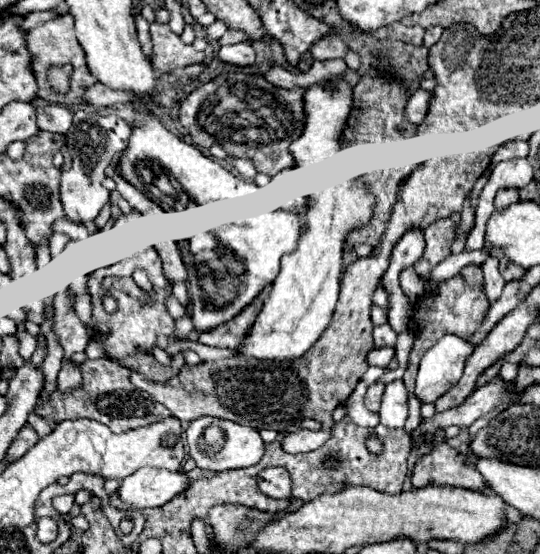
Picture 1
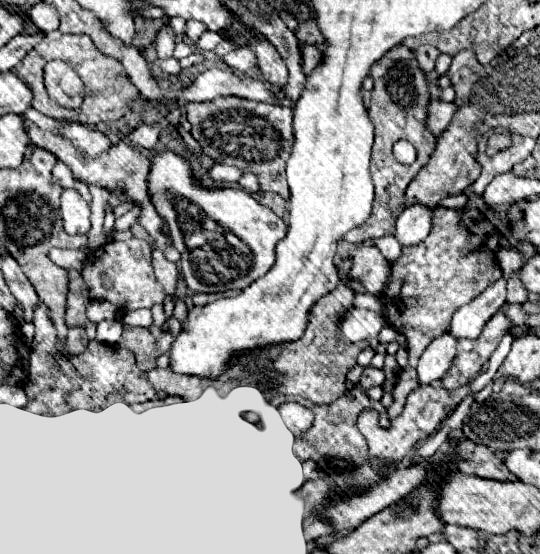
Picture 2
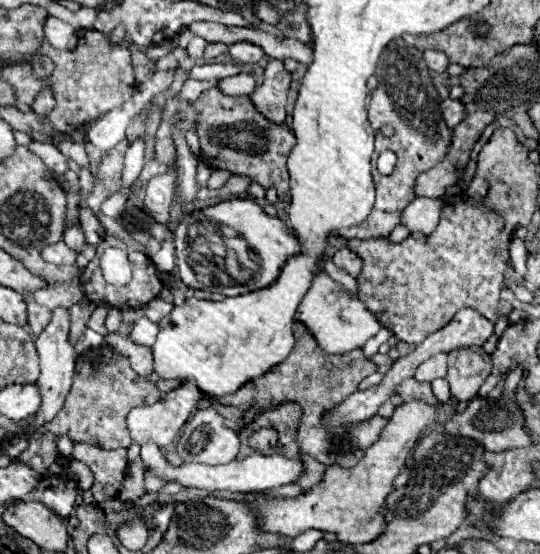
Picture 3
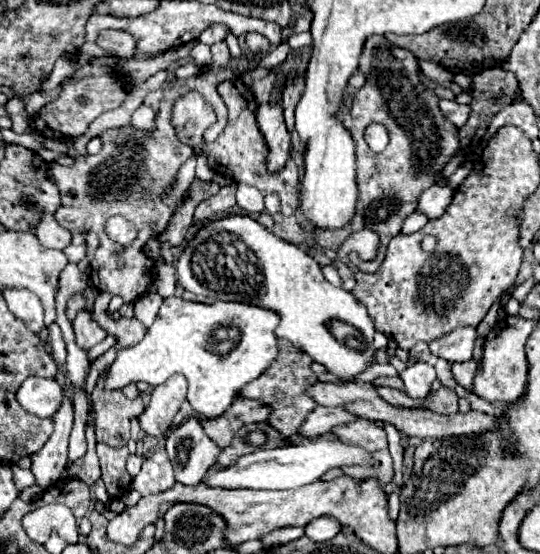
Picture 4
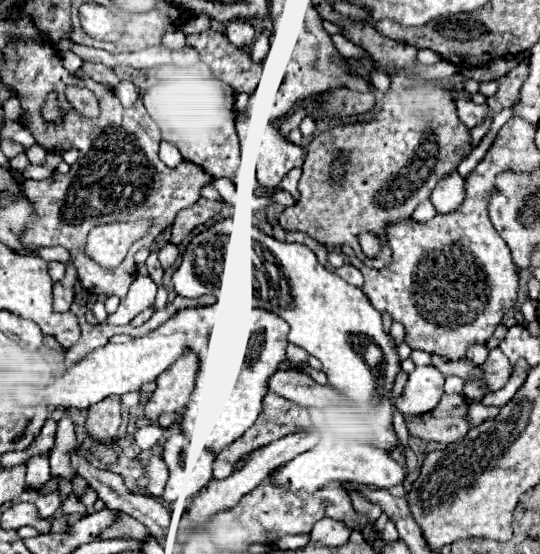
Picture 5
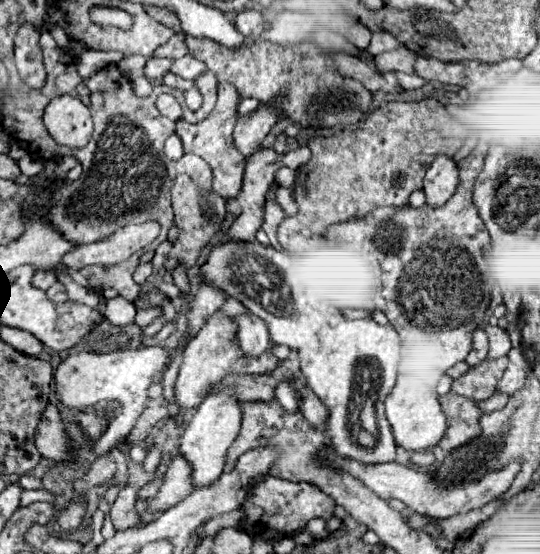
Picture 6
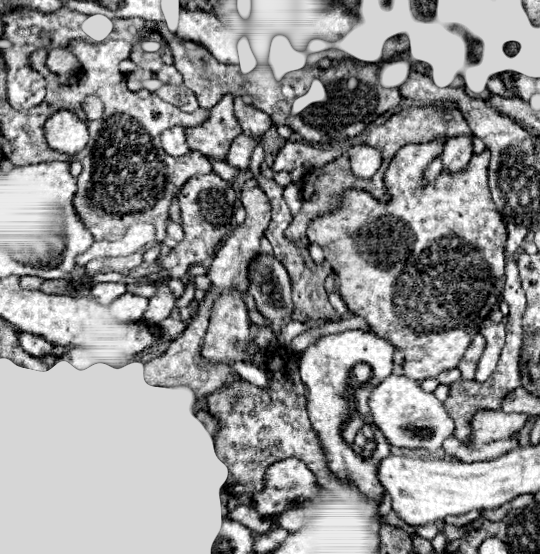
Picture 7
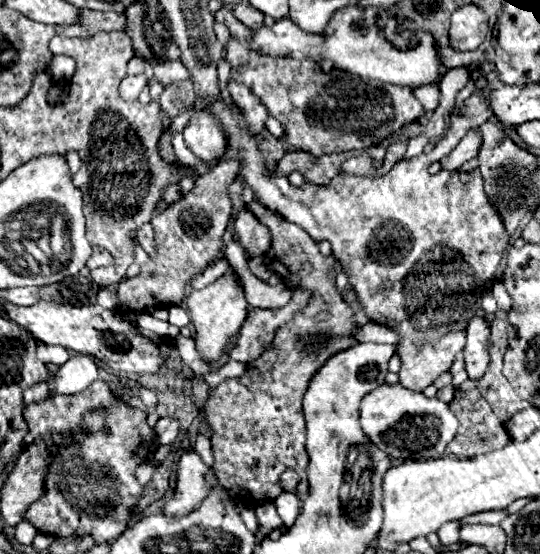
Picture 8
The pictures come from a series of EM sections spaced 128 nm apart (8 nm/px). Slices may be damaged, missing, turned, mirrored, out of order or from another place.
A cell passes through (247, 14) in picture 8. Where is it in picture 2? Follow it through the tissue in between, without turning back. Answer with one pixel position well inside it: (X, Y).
(244, 59)

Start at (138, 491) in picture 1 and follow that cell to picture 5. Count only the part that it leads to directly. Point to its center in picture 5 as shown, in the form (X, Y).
(338, 458)

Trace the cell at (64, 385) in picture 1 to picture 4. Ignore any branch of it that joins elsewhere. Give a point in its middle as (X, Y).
(77, 302)

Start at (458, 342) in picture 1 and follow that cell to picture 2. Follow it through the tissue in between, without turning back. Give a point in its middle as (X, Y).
(432, 364)

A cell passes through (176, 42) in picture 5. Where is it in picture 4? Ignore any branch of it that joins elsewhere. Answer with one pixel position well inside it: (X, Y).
(213, 34)

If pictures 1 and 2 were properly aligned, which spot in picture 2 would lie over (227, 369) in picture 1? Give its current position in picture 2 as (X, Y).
(224, 335)

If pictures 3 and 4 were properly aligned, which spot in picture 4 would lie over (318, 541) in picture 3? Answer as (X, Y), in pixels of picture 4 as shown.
(329, 534)

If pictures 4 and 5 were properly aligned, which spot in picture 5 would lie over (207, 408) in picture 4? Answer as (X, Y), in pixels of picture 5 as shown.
(230, 412)

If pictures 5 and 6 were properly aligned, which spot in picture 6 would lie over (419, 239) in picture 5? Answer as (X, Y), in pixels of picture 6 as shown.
(411, 239)

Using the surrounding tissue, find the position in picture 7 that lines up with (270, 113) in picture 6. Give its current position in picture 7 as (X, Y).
(272, 117)

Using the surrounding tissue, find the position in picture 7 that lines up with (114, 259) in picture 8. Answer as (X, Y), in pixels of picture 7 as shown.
(118, 247)

